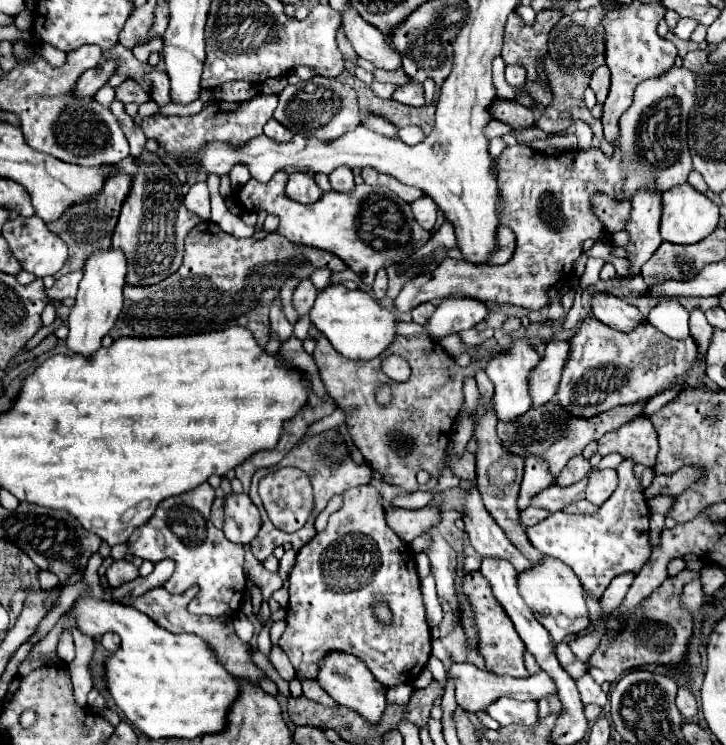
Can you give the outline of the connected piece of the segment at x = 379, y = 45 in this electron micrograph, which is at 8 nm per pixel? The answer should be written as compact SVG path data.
M349 4L343 14L341 26L347 34L347 40L355 48L357 56L373 62L375 68L381 68L387 72L395 72L401 68L399 52L389 44L385 44L383 34L375 26L367 24Z

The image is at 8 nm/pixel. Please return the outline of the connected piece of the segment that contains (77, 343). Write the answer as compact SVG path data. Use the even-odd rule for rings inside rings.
M119 250L95 252L95 256L91 256L87 260L83 270L85 270L85 274L79 284L75 306L71 308L71 314L67 318L67 328L69 328L67 348L75 354L91 358L101 348L103 336L107 336L109 330L115 326L119 312L123 308L127 260L123 258L123 252L119 252Z

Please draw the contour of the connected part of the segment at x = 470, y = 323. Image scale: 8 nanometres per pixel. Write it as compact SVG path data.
M445 298L429 322L425 324L425 330L429 338L437 344L441 338L449 334L459 334L467 328L473 328L475 324L483 322L487 316L485 304L479 304L477 300L463 300L463 298Z

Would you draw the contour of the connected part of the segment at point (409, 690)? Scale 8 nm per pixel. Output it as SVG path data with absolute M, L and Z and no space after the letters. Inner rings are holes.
M399 684L395 688L387 690L387 704L395 704L399 708L405 708L409 698L413 694L413 686L411 684Z

